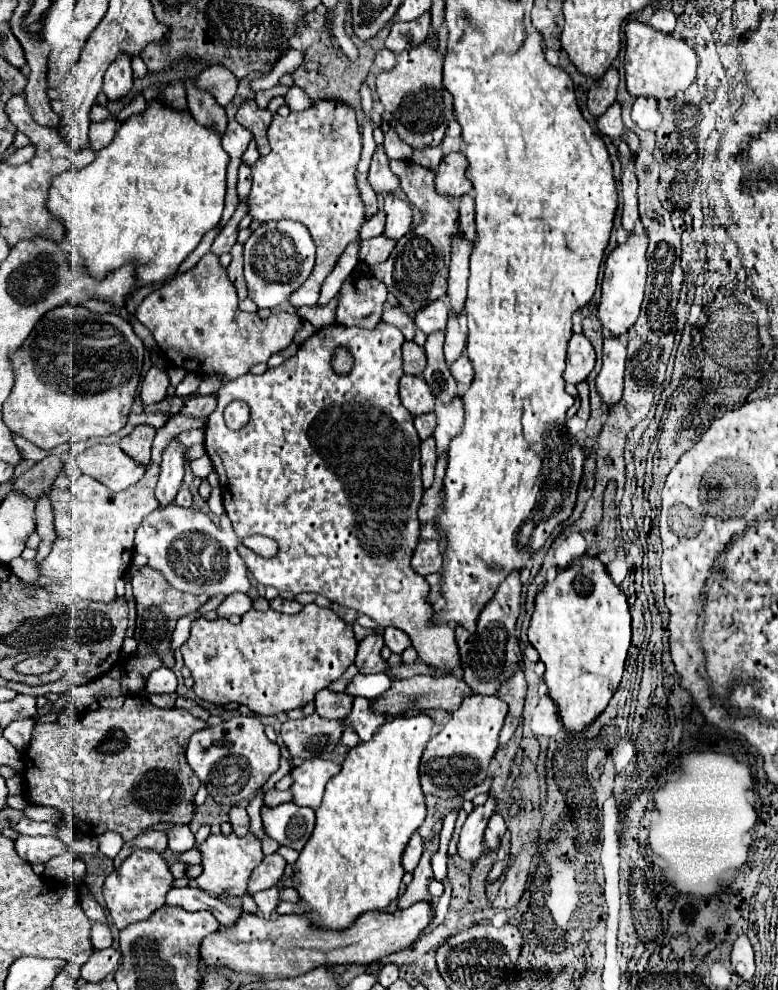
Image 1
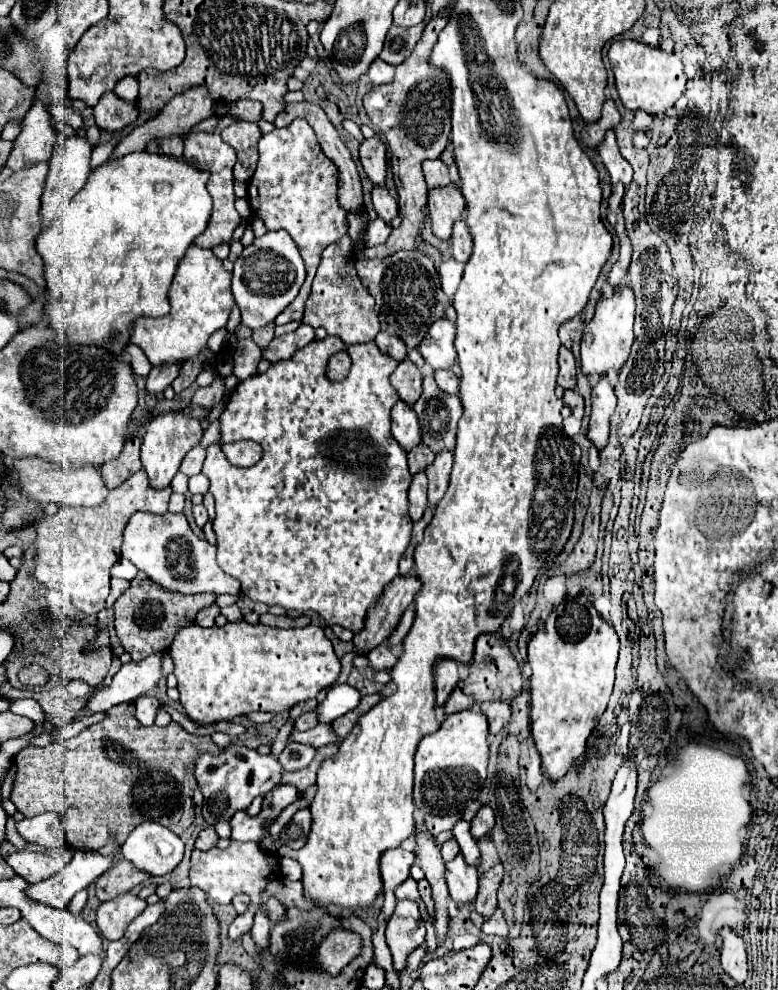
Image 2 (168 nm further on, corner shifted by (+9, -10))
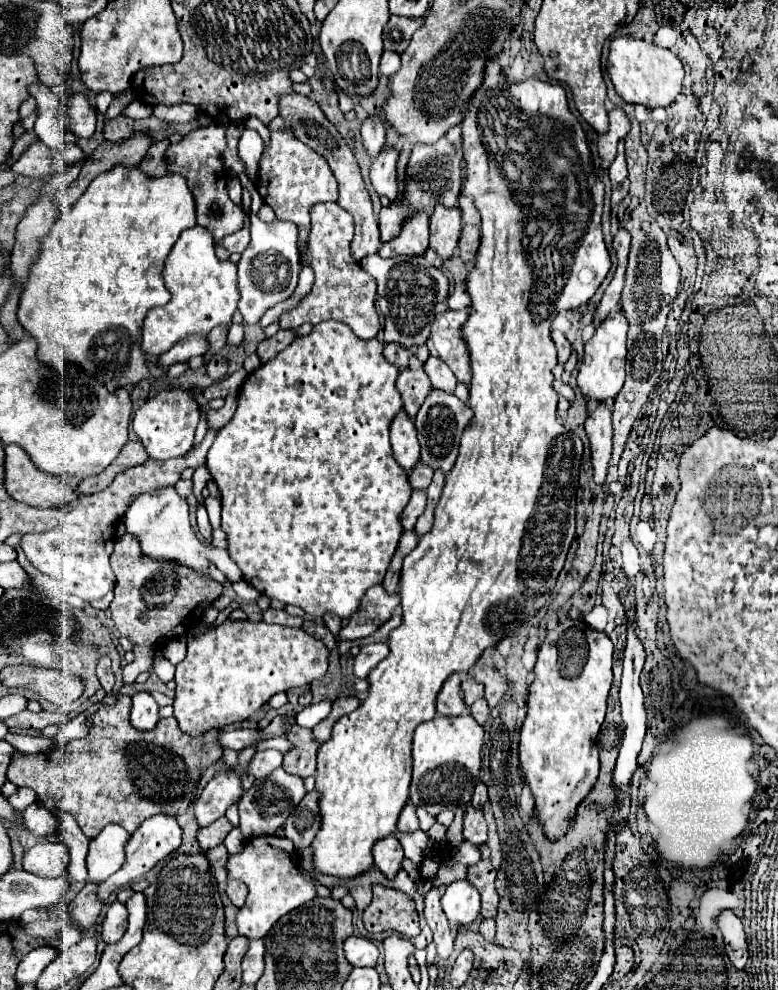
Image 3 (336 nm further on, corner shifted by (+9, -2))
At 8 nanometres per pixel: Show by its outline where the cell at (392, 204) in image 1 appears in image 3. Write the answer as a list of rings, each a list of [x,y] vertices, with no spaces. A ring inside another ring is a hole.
[[[384,146],[380,156],[372,162],[370,168],[370,180],[372,186],[376,188],[378,194],[388,196],[394,200],[398,196],[398,172],[396,172],[396,162],[398,162],[398,150]]]

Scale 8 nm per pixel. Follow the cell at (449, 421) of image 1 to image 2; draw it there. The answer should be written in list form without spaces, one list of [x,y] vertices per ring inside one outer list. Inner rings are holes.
[[[444,450],[444,452],[436,454],[434,462],[426,468],[428,502],[432,506],[436,506],[440,502],[440,498],[444,496],[446,486],[448,486],[448,478],[450,478],[450,470],[452,470],[452,450]]]

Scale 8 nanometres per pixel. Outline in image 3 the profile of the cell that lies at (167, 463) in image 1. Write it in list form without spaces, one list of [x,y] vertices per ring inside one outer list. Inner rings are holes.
[[[172,386],[172,388],[162,388],[154,398],[150,398],[144,406],[140,406],[134,414],[132,428],[138,434],[140,442],[144,444],[146,452],[154,460],[168,460],[168,458],[178,458],[180,454],[186,454],[192,448],[194,442],[194,430],[200,420],[200,406],[194,398],[190,388],[182,386]]]

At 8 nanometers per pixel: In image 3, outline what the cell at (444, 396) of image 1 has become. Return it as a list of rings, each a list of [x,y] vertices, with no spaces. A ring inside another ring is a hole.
[[[432,390],[416,416],[418,442],[422,446],[420,462],[430,466],[432,470],[442,470],[444,474],[448,474],[458,458],[460,436],[470,420],[472,420],[472,410],[464,402],[460,402],[454,394],[448,394],[442,390]]]

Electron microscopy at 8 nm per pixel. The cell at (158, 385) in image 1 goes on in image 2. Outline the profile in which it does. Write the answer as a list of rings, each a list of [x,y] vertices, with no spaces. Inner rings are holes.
[[[162,364],[154,366],[150,374],[146,376],[146,392],[148,394],[160,394],[166,386],[172,384],[172,380],[178,376],[180,364]]]

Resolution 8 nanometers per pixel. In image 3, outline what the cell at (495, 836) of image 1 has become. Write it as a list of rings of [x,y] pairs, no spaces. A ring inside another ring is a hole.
[[[478,782],[478,784],[476,784],[476,790],[474,790],[474,794],[472,794],[472,806],[474,806],[474,808],[482,808],[486,800],[488,800],[486,784],[484,784],[484,782]]]

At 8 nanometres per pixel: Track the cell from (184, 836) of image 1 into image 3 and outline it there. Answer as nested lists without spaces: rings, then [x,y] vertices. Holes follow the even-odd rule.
[[[158,814],[158,816],[152,816],[152,818],[144,820],[142,826],[130,836],[130,842],[126,844],[126,864],[116,874],[112,874],[106,882],[100,884],[100,888],[96,892],[96,896],[100,898],[100,902],[108,902],[112,892],[116,892],[118,888],[128,886],[130,882],[134,882],[140,876],[148,874],[160,860],[164,860],[168,854],[172,854],[180,846],[180,842],[182,842],[182,830],[180,830],[176,818]]]

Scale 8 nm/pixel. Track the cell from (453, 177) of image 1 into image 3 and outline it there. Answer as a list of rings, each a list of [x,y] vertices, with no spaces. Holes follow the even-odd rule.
[[[436,206],[430,218],[430,248],[440,260],[450,260],[456,254],[460,228],[462,218],[458,208],[446,210],[444,206]]]

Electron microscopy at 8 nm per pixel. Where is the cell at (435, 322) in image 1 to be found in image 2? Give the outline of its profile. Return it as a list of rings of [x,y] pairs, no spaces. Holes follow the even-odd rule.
[[[438,318],[428,330],[428,338],[420,342],[418,352],[434,370],[450,368],[454,364],[454,358],[456,358],[454,334],[456,334],[454,322],[446,318]]]

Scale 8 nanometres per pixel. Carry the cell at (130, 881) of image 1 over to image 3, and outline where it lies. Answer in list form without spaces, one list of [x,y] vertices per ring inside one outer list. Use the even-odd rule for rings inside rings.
[[[112,902],[108,912],[106,912],[106,918],[102,922],[102,940],[106,944],[118,942],[124,936],[124,930],[128,926],[126,920],[128,920],[126,906],[120,904],[120,902]]]

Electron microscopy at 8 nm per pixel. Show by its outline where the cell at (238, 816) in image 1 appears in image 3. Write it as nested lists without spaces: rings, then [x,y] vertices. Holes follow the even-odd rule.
[[[276,768],[268,778],[254,780],[252,788],[240,798],[240,830],[244,838],[256,838],[256,836],[268,836],[274,834],[280,826],[284,826],[288,814],[300,804],[304,798],[306,788],[304,780],[300,776],[286,774],[282,768]]]

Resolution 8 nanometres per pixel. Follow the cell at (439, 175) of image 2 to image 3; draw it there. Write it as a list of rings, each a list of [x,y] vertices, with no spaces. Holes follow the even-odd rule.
[[[440,138],[432,146],[424,146],[424,144],[414,146],[410,160],[408,160],[404,194],[400,194],[396,200],[392,200],[390,206],[382,208],[378,214],[382,242],[390,242],[392,238],[396,238],[400,234],[404,222],[416,212],[424,212],[424,214],[432,216],[432,210],[436,204],[454,208],[458,204],[458,196],[462,192],[462,172],[464,172],[464,160],[456,154],[454,146],[446,138]]]

